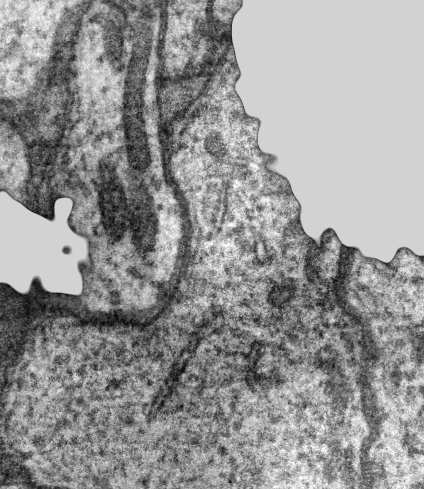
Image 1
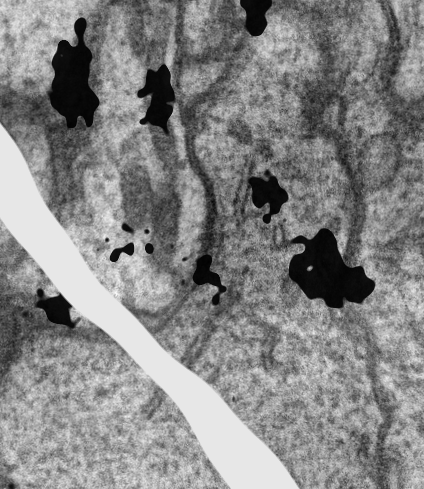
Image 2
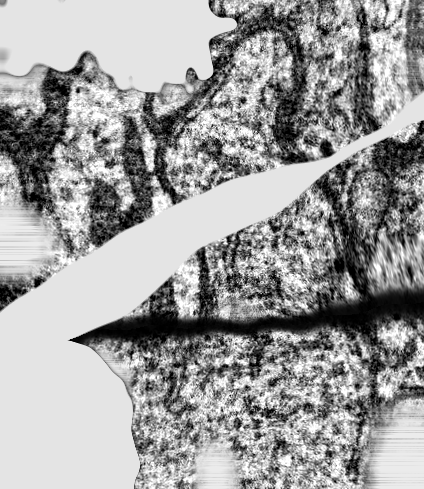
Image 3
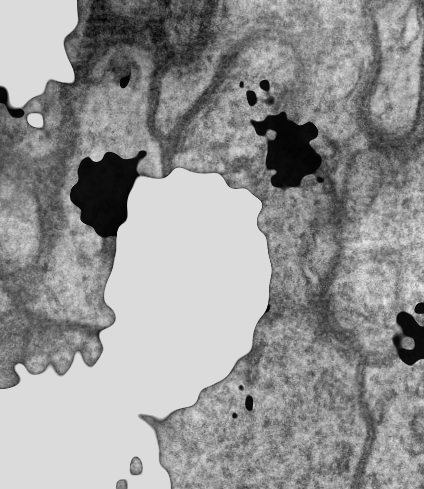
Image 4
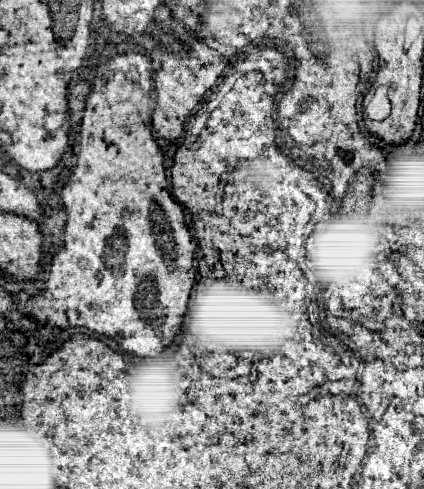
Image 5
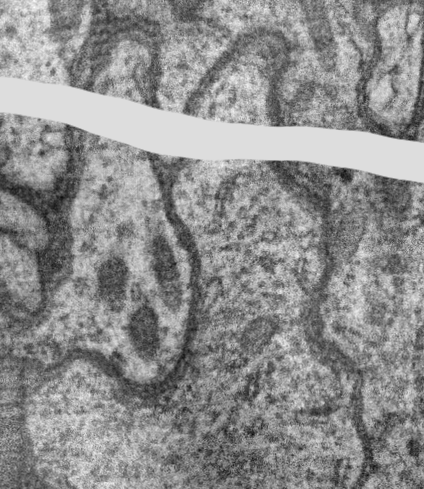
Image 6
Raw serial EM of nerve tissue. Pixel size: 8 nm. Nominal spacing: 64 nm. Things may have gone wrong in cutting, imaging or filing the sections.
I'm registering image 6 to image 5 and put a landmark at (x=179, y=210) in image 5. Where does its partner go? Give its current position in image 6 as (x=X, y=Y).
(x=177, y=229)

